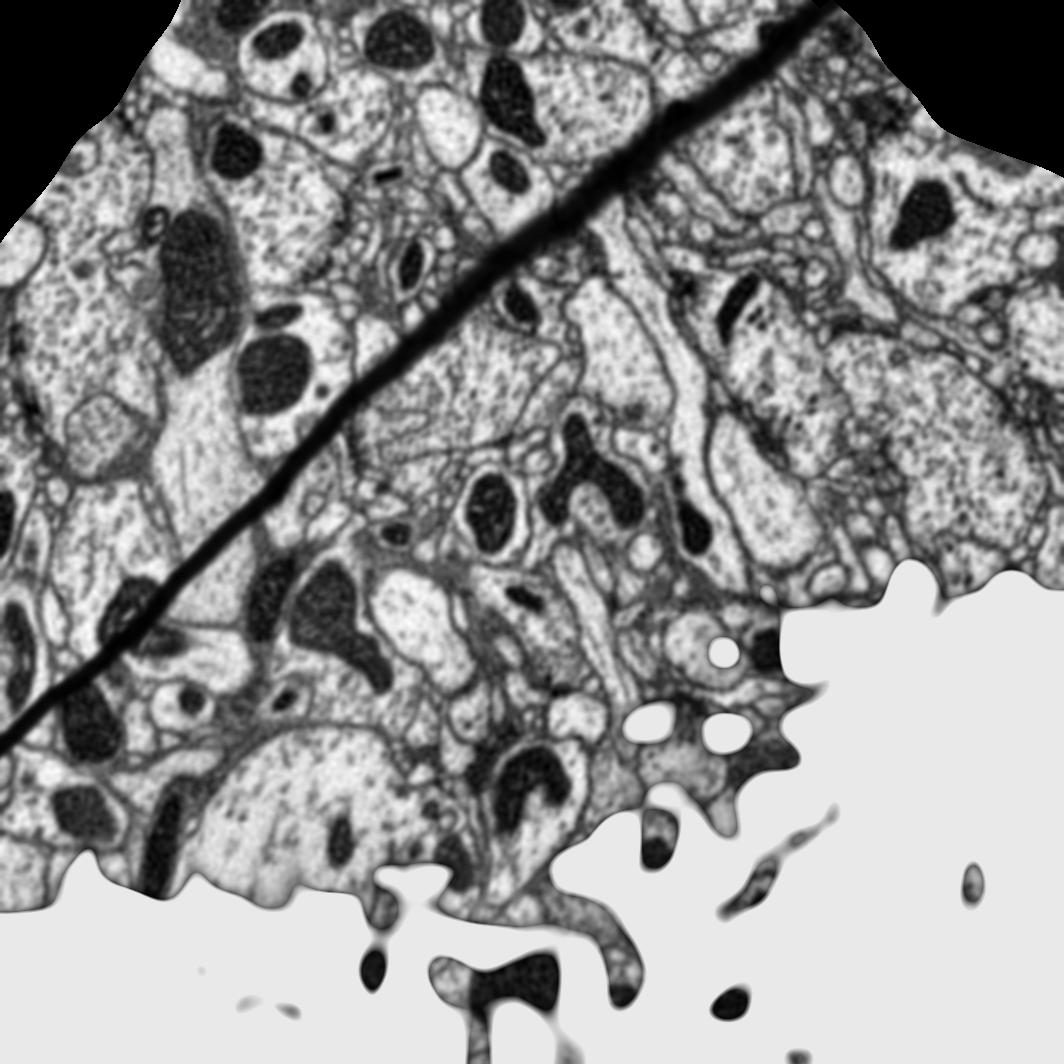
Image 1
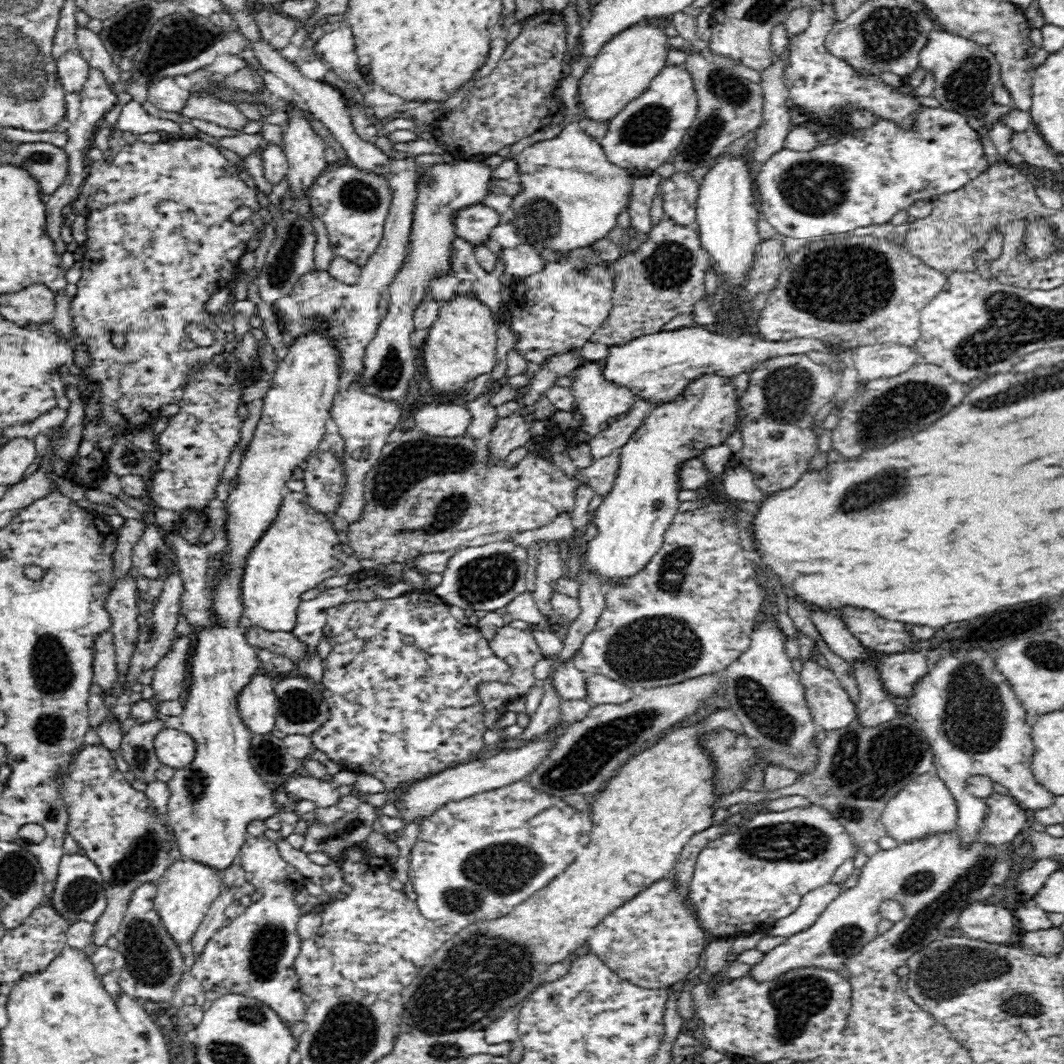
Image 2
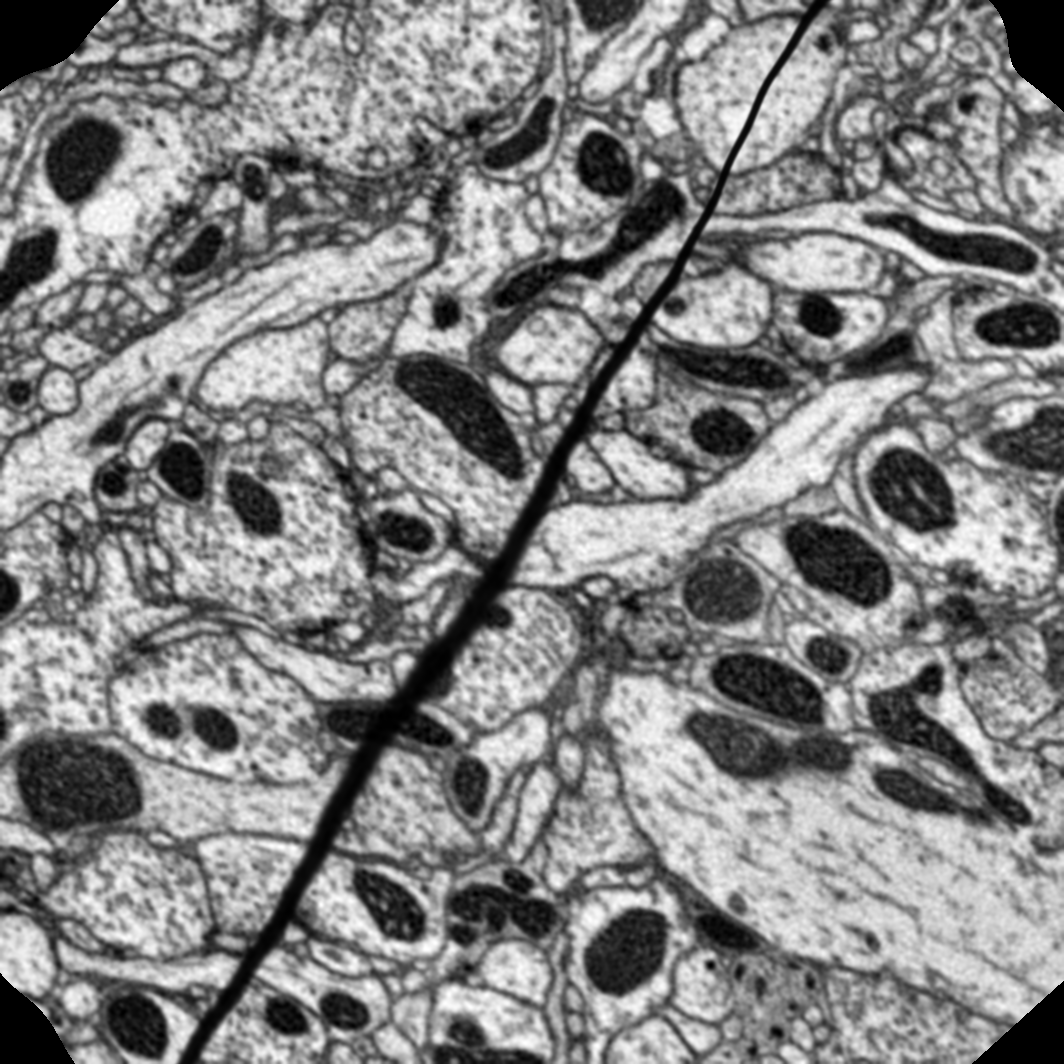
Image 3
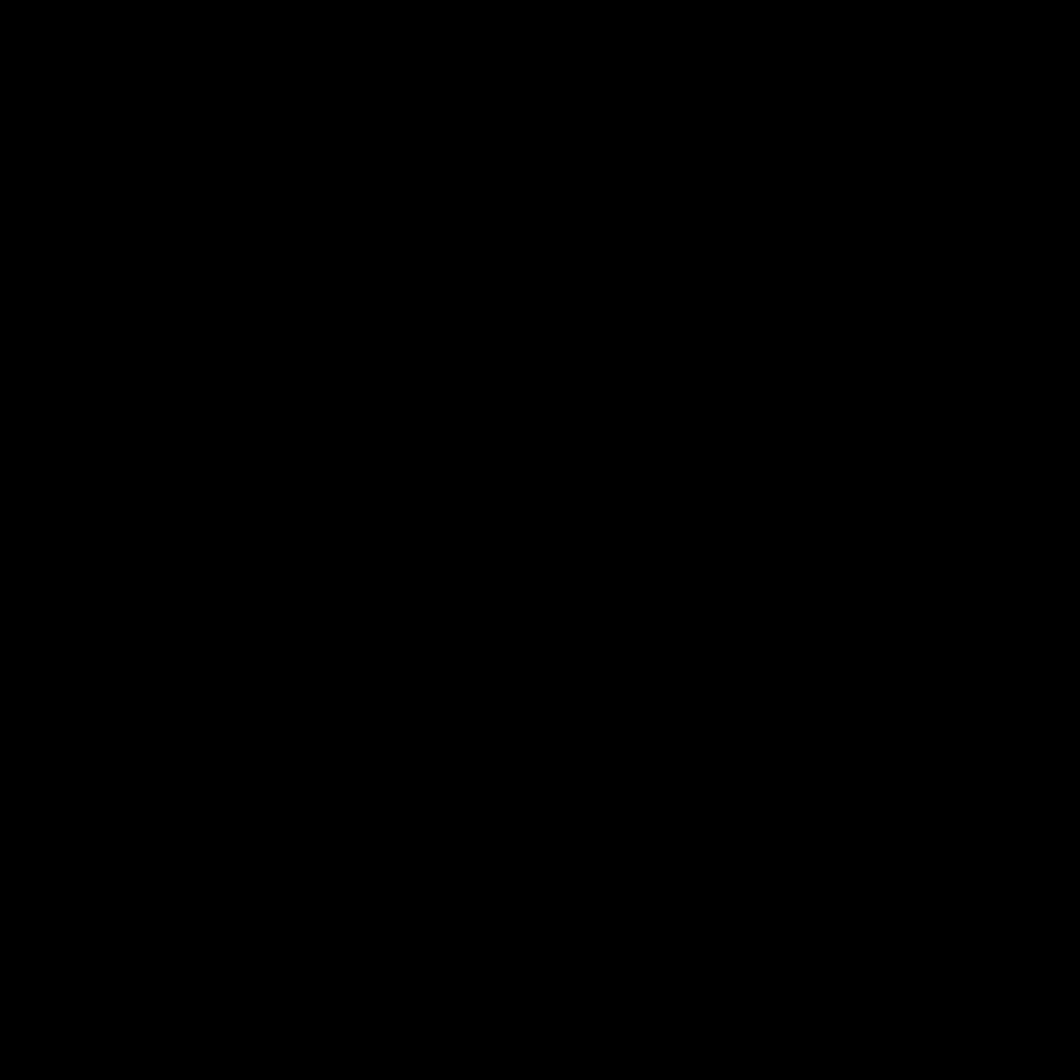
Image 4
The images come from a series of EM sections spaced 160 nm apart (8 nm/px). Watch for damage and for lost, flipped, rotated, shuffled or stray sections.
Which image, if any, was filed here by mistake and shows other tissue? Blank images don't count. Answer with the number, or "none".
none

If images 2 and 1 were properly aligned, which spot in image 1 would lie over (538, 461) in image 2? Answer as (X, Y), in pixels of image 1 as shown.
(549, 620)

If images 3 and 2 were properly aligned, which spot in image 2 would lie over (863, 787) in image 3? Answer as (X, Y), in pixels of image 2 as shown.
(1013, 418)

